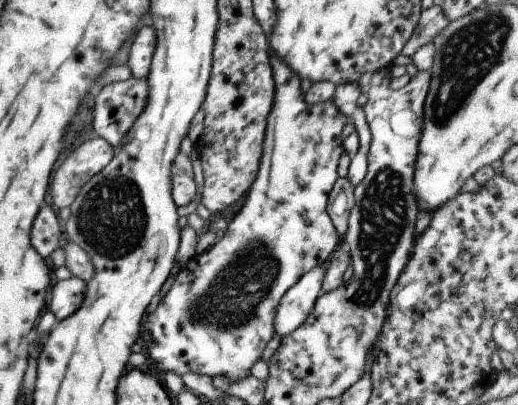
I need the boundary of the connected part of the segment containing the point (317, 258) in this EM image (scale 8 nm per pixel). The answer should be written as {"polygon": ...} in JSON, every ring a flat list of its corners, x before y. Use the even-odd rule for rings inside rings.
{"polygon":[[268,48,270,55,270,66,272,72,274,72,274,104,270,114,268,114,268,120,266,124,265,139,263,142,263,155,260,161,258,174,254,184,247,192,246,202,240,212,233,218,228,224,228,228,224,234,220,236,218,242,210,248,205,250,199,255,196,254,181,268,176,281,172,284,170,291,166,294,166,297,162,302,158,303,158,307,154,310,154,313,150,313,150,316,142,322,142,340,144,340,144,346,146,346,146,355,154,360,154,364,158,366,160,372,176,372,178,375,188,374,188,372,198,372,198,374,204,374,204,376,224,376,228,378,228,382,238,382,242,378,250,375,250,368,252,364,256,362,262,356,262,350,270,339,275,335,274,332,274,318,276,318,276,310,278,310,278,304,282,300,282,296,310,270,314,270,316,266,322,266,326,264,332,257,332,254,338,248,338,240,340,235,334,228,332,219,327,212,328,194,332,190,334,183,338,180,338,159,342,156,345,150,343,146,344,140,342,140,341,133,348,117,342,114,334,102,328,100,328,102,322,102,320,104,314,104,312,106,307,105,303,98,303,93,300,90,300,78,288,68,286,62,282,62,278,56,272,54,272,50]]}

